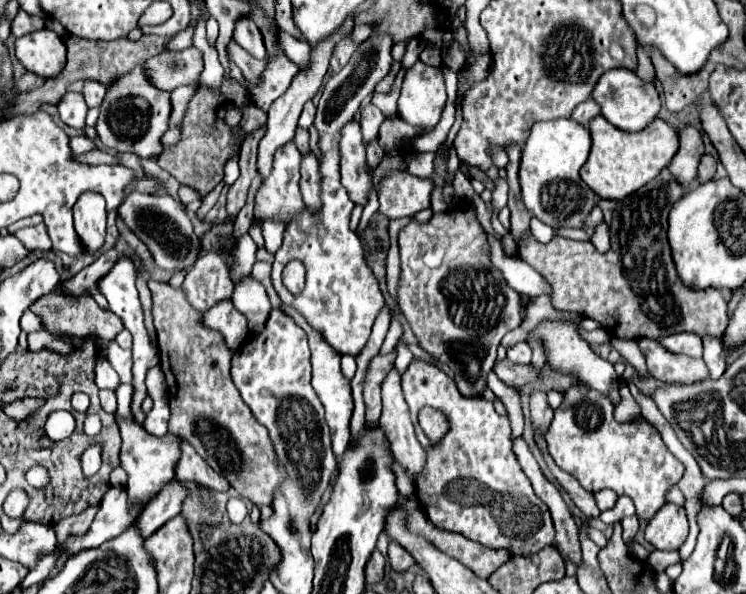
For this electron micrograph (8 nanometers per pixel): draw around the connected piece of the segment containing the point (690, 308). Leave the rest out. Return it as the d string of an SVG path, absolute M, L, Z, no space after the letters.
M664 168L654 180L644 184L634 194L626 196L624 200L618 200L616 214L610 222L610 250L598 252L592 242L578 242L578 240L566 240L562 236L554 236L548 244L536 244L534 248L528 248L524 252L524 260L538 270L546 282L552 286L552 306L556 310L576 312L580 316L588 316L602 324L602 328L612 338L626 338L626 340L638 340L638 338L664 338L678 332L694 332L698 336L716 336L722 338L722 334L728 328L728 312L726 312L726 298L720 290L700 290L692 292L686 286L682 286L674 262L670 256L670 246L666 238L668 228L668 212L676 200L684 194L682 186L674 180L674 176L668 174Z

